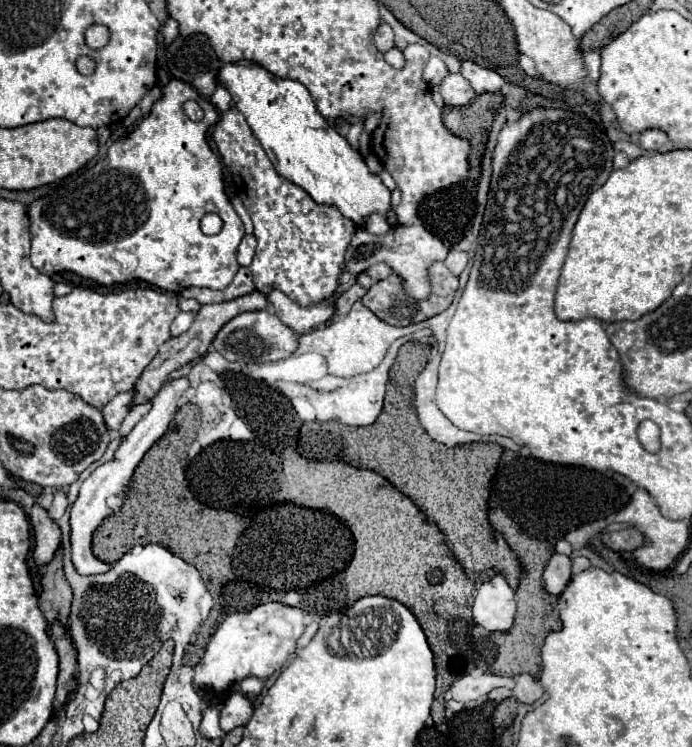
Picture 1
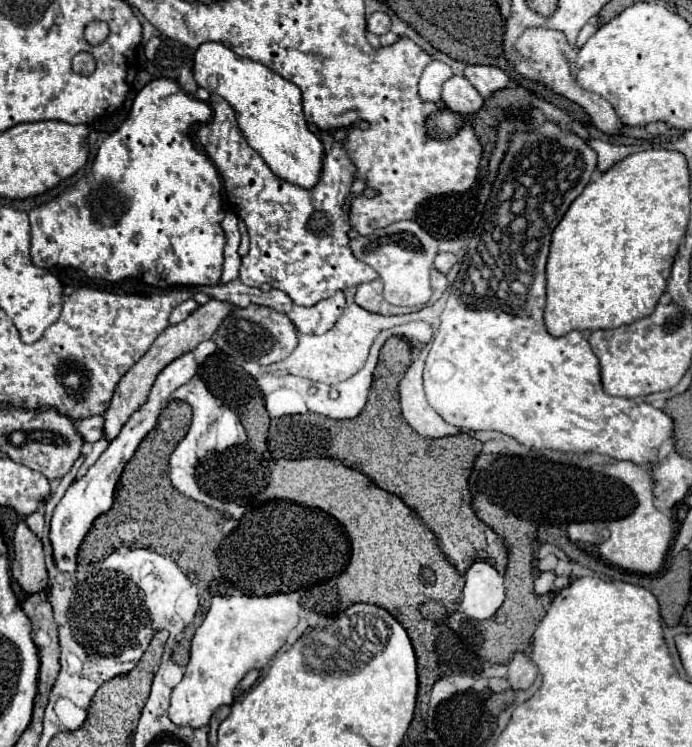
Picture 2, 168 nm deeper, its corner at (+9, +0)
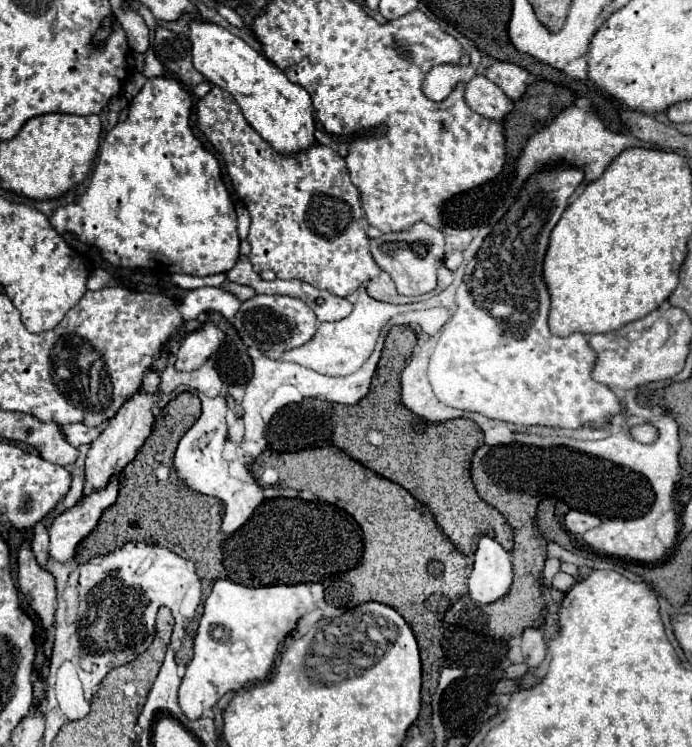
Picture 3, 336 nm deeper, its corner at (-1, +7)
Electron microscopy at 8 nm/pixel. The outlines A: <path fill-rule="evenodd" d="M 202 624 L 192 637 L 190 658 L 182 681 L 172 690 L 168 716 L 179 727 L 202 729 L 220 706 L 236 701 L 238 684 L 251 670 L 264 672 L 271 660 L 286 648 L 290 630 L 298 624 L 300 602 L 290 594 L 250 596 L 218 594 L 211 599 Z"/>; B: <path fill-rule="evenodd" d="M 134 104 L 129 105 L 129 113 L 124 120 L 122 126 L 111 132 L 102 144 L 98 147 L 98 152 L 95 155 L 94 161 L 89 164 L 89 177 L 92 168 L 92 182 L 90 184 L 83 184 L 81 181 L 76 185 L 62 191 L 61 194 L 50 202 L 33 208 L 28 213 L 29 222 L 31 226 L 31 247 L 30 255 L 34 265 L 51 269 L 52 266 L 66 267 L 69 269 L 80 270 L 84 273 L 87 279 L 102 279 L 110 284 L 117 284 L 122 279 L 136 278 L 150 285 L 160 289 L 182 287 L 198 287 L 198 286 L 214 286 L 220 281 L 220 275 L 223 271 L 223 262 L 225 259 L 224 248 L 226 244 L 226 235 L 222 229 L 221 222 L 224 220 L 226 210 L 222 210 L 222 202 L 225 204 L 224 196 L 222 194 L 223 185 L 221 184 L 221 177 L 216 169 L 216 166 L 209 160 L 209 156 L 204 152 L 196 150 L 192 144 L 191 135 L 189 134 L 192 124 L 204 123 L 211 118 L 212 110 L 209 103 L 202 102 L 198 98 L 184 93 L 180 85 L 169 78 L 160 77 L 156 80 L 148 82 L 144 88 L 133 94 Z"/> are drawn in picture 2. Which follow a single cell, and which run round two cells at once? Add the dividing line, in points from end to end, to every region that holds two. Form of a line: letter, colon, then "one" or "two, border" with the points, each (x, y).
A: one
B: one

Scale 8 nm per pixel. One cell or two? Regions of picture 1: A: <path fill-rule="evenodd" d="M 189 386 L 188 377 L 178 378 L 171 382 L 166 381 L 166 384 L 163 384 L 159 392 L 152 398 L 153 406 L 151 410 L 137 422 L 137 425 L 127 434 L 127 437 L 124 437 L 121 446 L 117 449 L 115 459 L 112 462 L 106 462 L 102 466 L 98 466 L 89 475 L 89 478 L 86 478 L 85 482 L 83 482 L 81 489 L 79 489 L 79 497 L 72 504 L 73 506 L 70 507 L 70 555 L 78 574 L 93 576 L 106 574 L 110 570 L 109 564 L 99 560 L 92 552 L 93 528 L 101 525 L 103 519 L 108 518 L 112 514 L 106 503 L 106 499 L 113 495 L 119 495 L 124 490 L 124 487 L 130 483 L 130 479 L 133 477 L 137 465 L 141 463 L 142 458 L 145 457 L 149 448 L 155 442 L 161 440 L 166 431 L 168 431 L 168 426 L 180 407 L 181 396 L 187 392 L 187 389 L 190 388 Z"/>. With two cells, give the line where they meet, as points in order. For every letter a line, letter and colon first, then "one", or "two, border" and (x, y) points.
A: one

